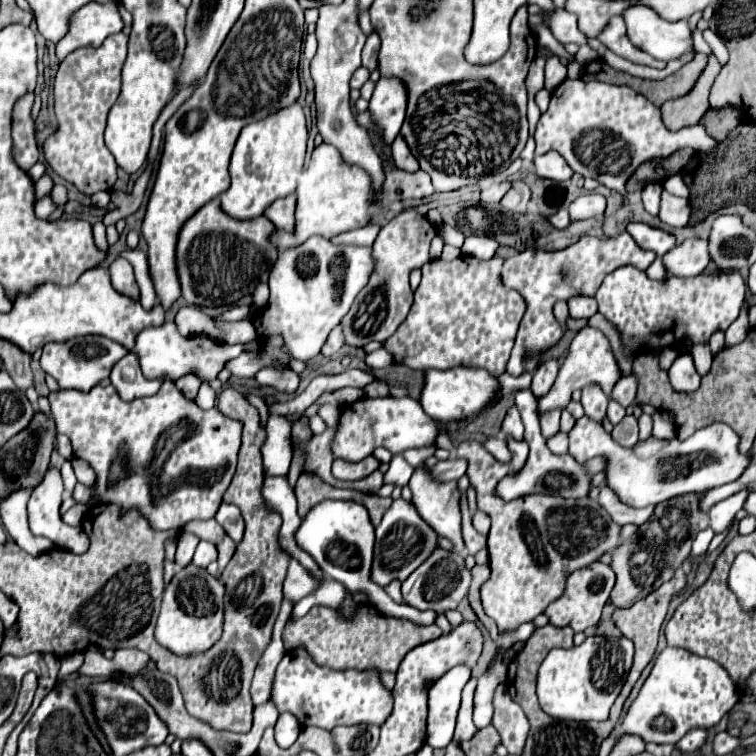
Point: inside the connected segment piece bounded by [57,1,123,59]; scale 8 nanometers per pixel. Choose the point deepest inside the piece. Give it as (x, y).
(91, 25)

